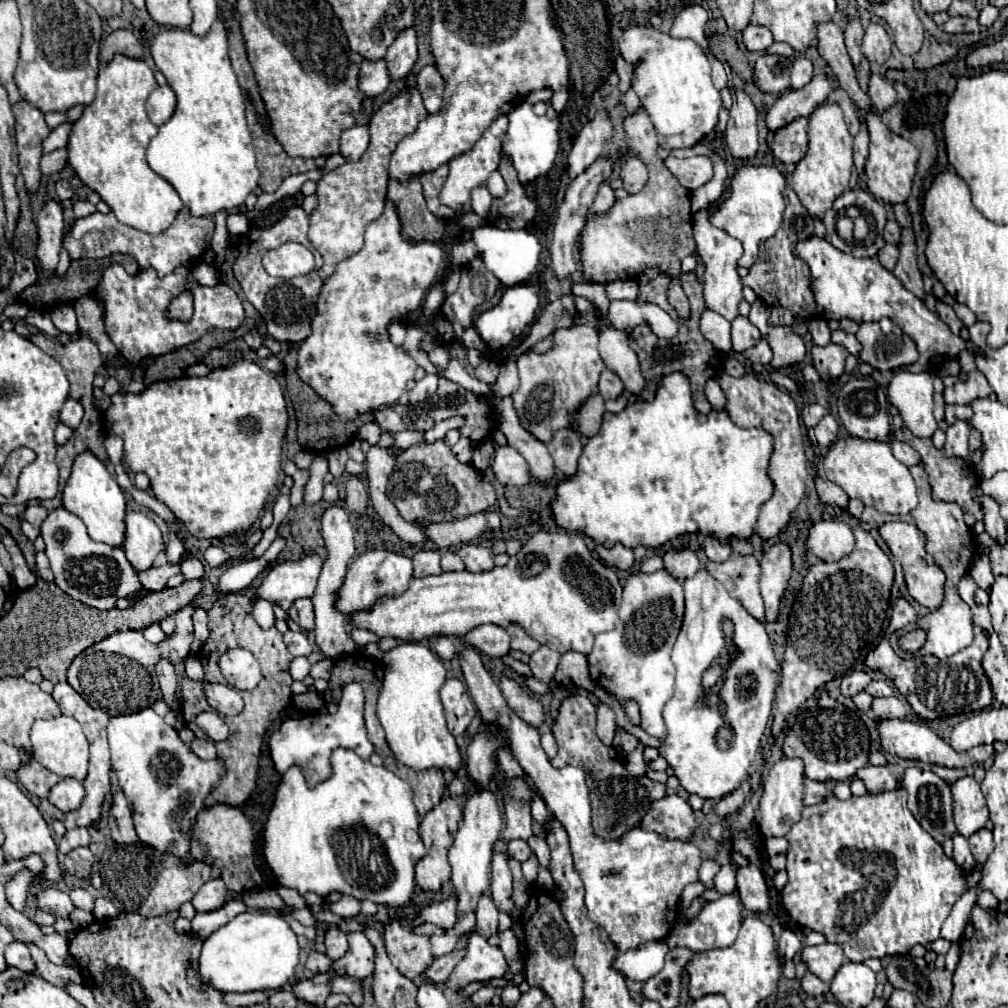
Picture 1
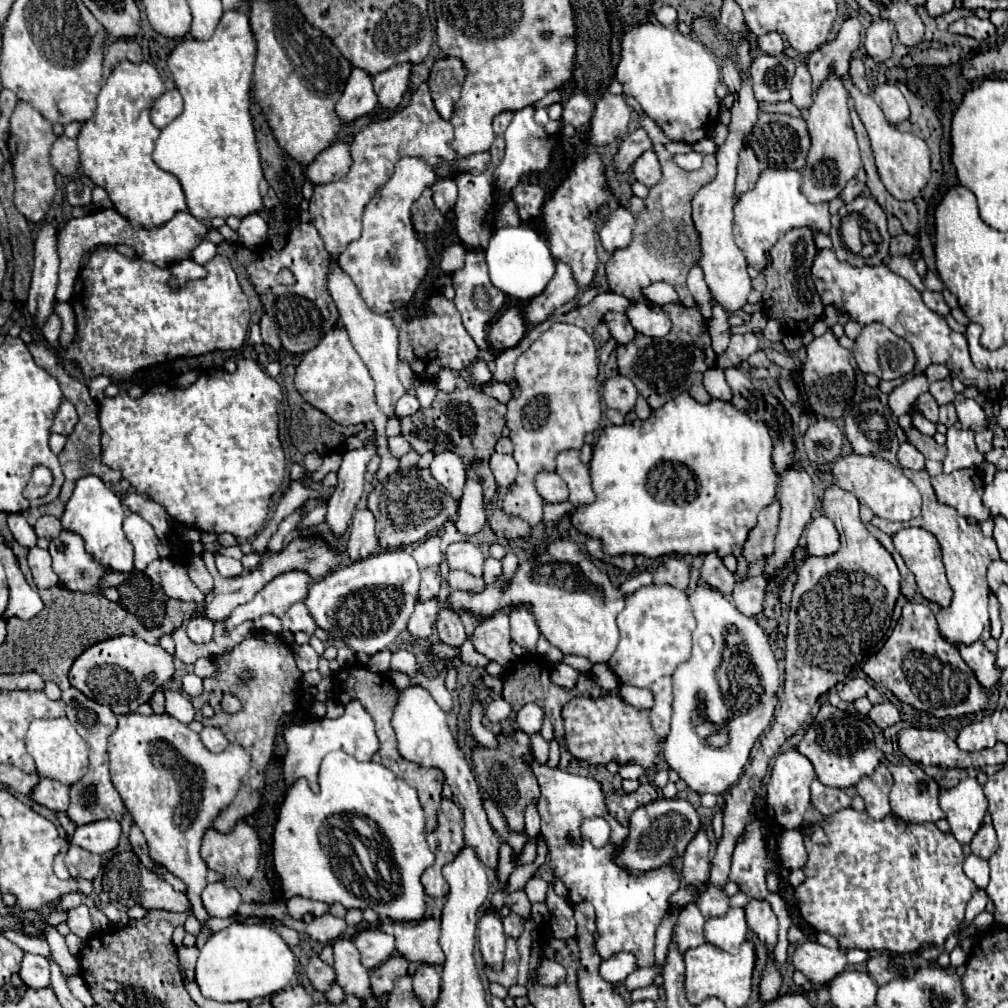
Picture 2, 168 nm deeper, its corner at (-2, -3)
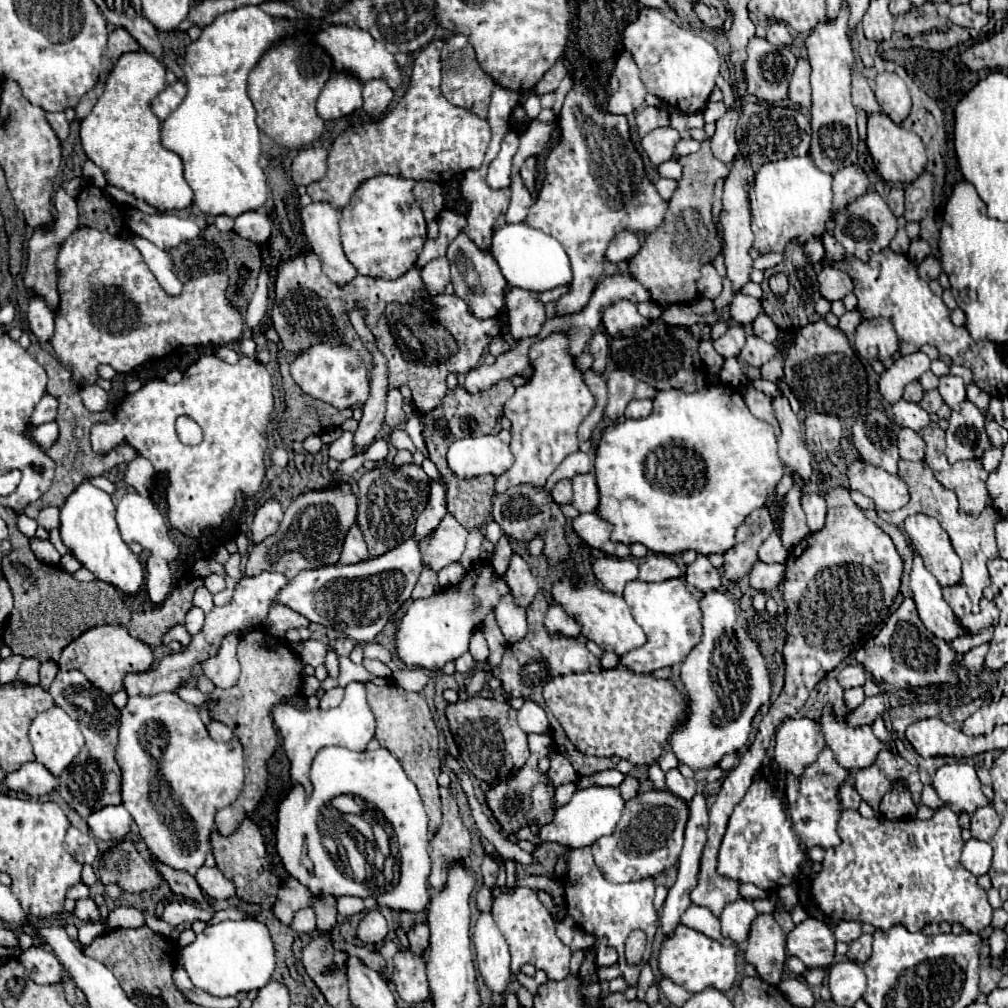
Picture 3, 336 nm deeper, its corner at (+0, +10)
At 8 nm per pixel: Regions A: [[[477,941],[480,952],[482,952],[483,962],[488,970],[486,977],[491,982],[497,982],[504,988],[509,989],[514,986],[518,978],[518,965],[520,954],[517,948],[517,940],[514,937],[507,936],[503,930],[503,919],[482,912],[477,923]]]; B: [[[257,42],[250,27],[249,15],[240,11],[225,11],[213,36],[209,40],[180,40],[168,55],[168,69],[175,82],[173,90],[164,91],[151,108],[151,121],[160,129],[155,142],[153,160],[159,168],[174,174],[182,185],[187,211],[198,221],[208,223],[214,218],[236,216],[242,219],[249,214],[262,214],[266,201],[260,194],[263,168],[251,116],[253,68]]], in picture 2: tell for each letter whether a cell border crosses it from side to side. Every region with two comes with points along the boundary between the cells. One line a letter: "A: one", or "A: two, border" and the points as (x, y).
A: two, border (507, 936), (502, 967), (498, 972), (489, 971)
B: two, border (175, 86), (181, 95), (183, 110), (160, 130)

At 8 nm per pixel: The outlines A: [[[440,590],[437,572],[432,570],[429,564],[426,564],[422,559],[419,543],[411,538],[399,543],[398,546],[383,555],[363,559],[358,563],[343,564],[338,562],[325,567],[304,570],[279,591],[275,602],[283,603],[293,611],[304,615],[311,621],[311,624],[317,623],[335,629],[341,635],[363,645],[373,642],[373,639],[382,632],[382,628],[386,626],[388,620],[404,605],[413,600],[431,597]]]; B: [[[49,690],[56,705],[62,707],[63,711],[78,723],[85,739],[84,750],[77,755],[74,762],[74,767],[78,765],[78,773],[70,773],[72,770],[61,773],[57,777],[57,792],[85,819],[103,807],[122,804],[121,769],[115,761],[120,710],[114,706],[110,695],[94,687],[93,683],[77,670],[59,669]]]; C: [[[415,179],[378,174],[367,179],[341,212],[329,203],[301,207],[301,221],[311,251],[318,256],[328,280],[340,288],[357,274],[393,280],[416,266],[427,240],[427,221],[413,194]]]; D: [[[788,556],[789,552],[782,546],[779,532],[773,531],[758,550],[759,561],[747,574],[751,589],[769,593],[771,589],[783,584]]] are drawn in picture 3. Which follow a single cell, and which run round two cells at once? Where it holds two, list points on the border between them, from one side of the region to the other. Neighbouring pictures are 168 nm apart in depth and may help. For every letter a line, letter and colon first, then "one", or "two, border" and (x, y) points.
A: two, border (423, 560), (421, 562), (421, 571), (411, 590), (411, 600)
B: one
C: two, border (341, 212), (338, 221), (341, 247), (357, 273)
D: two, border (759, 560), (766, 563), (784, 564)

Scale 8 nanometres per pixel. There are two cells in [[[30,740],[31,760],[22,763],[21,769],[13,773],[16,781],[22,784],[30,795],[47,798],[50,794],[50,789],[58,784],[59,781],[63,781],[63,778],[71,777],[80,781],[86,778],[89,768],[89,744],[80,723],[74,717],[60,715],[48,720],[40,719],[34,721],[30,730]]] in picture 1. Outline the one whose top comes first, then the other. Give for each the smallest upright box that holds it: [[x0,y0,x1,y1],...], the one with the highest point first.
[[30,715,89,781],[13,760,63,798]]

